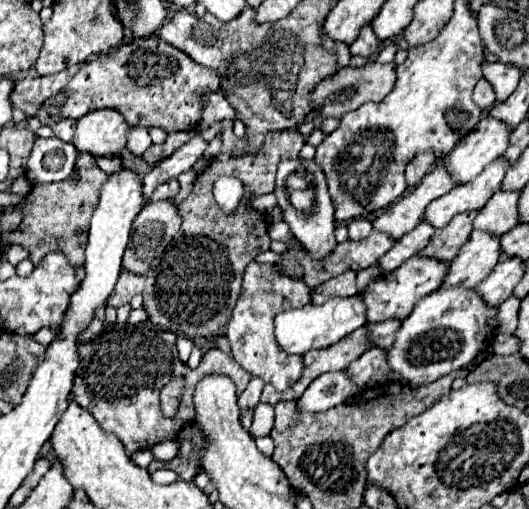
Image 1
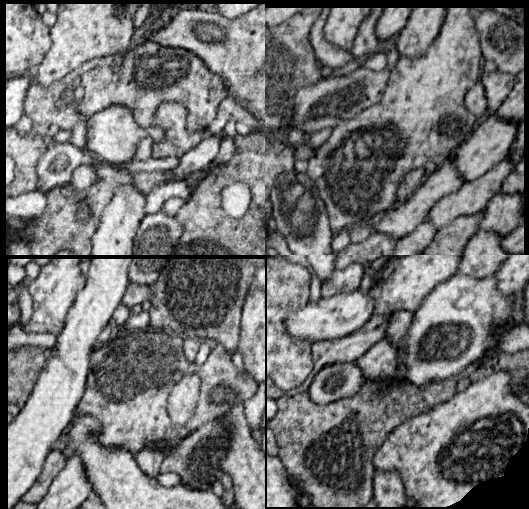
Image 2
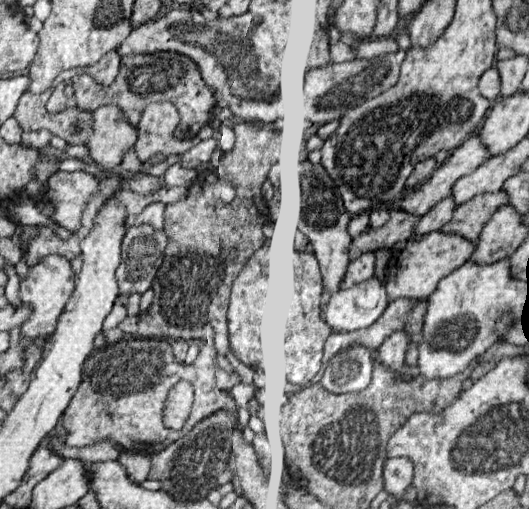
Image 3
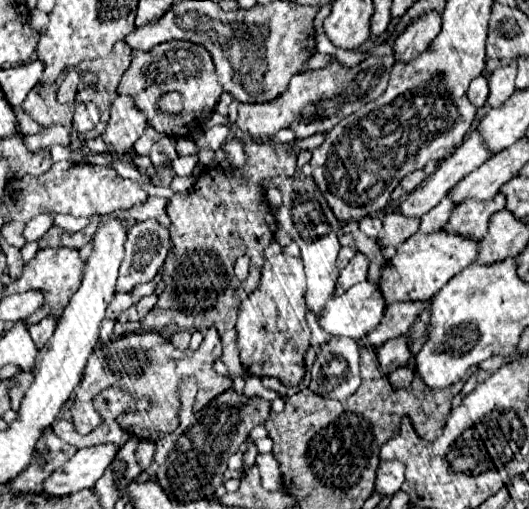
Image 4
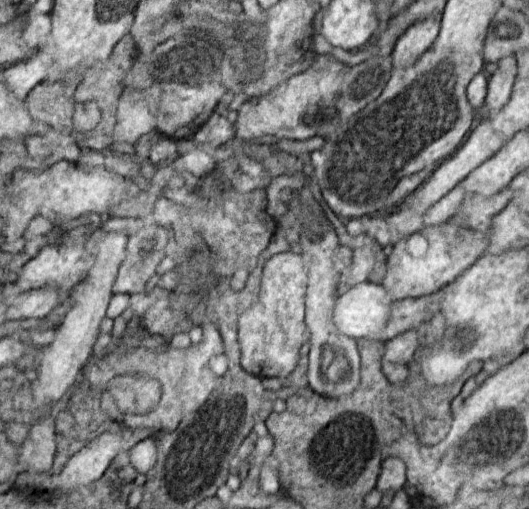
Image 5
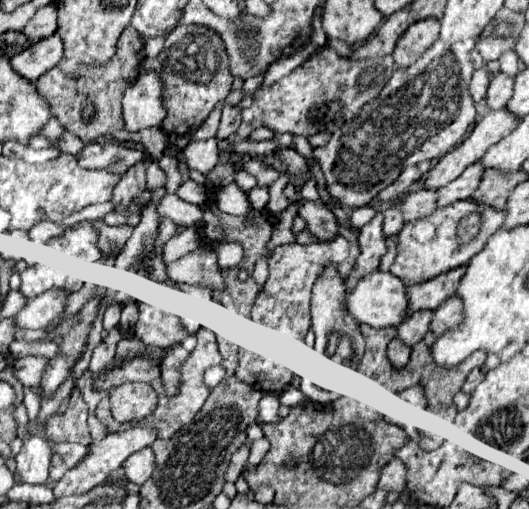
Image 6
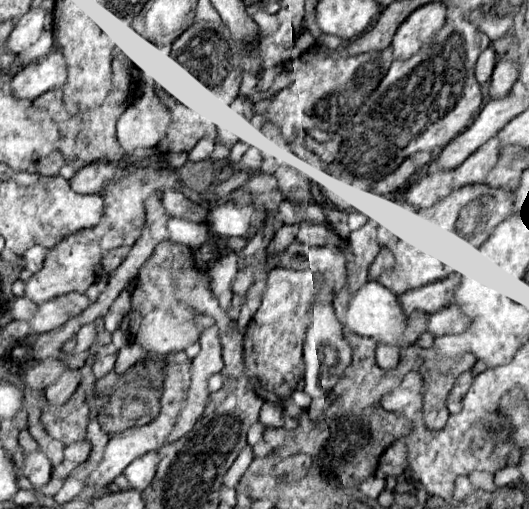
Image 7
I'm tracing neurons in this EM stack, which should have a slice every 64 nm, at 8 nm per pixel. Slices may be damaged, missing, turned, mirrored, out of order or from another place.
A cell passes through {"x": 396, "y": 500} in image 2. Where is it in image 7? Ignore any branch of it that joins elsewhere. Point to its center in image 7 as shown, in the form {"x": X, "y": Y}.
{"x": 395, "y": 461}

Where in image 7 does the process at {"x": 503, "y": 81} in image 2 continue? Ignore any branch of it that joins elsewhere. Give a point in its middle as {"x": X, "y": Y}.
{"x": 500, "y": 85}

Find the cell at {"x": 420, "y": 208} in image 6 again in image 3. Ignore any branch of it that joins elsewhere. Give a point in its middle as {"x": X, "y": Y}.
{"x": 400, "y": 228}

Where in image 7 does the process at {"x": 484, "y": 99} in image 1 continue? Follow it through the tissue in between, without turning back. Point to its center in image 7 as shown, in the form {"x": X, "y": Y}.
{"x": 486, "y": 61}

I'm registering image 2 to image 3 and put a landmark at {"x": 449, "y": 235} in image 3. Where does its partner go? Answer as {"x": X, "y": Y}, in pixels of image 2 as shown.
{"x": 437, "y": 252}

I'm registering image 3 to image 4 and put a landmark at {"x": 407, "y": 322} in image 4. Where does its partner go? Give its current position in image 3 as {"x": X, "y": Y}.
{"x": 415, "y": 313}

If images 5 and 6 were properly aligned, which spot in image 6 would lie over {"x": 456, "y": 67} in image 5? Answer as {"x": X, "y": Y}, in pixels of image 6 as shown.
{"x": 457, "y": 64}

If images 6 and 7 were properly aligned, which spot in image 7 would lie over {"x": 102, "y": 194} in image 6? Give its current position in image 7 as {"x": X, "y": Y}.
{"x": 96, "y": 217}

